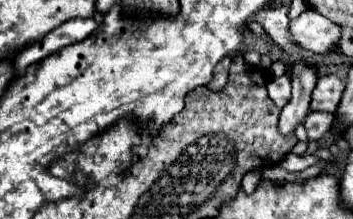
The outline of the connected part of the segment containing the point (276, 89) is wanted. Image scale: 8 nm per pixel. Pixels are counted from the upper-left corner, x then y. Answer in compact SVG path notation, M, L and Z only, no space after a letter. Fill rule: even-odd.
M281 75L281 77L271 79L269 85L267 85L267 91L275 105L282 109L291 97L291 81L289 81L289 75Z

